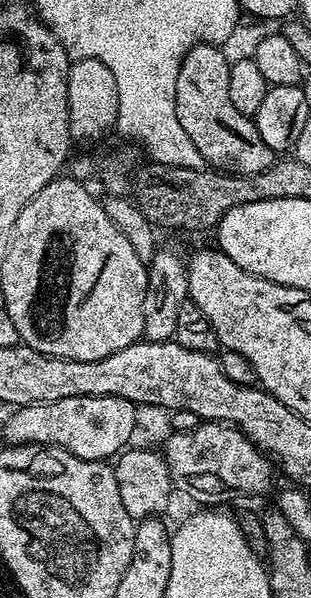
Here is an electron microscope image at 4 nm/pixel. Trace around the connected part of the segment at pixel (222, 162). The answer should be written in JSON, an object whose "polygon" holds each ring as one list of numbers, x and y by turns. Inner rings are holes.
{"polygon":[[201,44,182,60,176,85,176,111,182,132,194,140,209,167,240,176,262,174,274,161,274,152,258,136,255,121,238,112,230,100,230,58,216,44]]}

